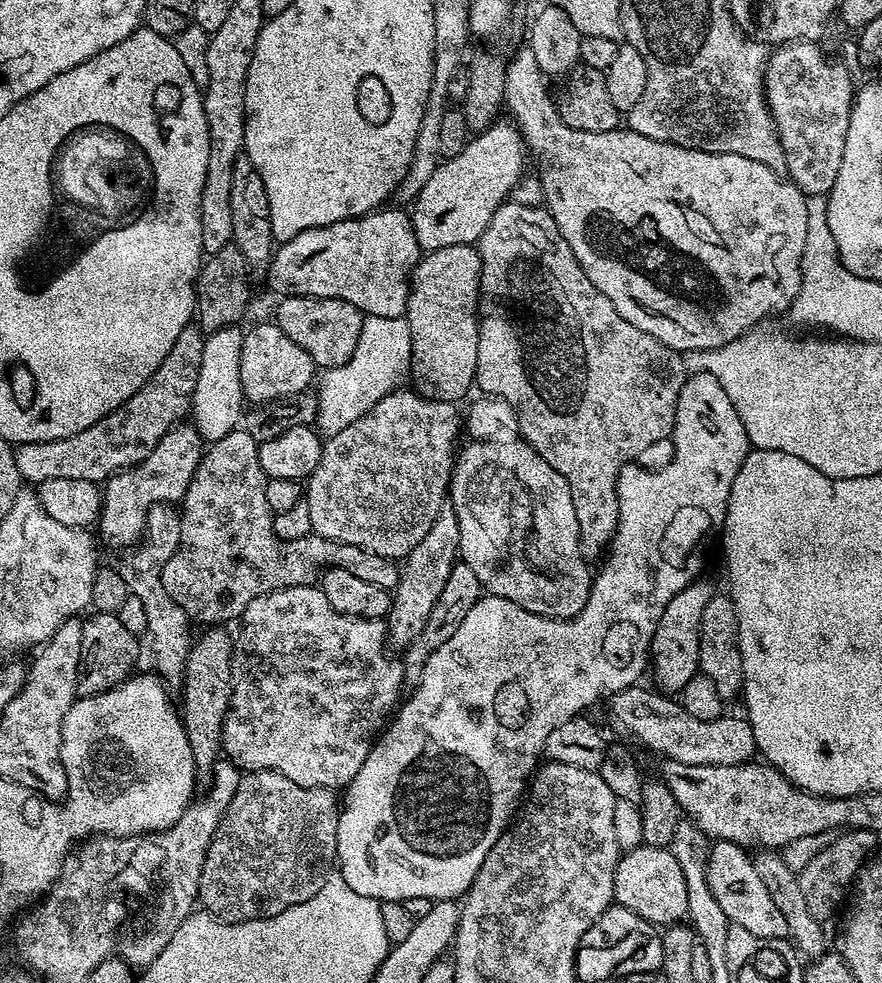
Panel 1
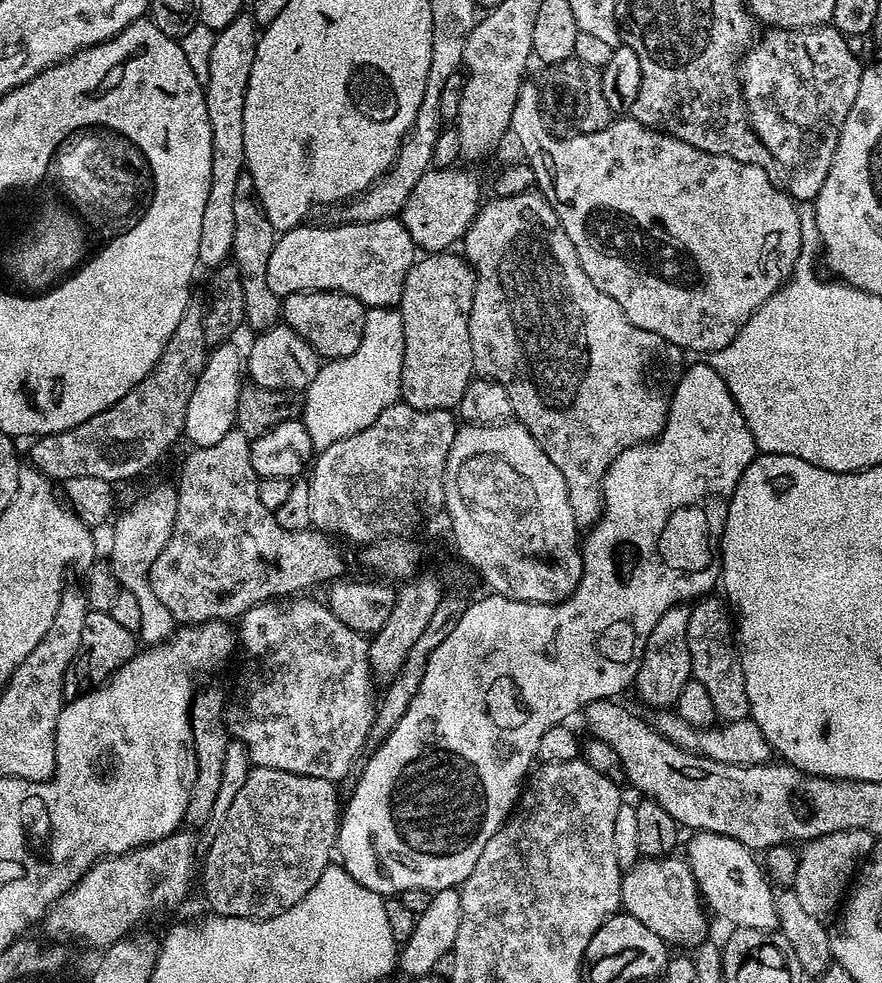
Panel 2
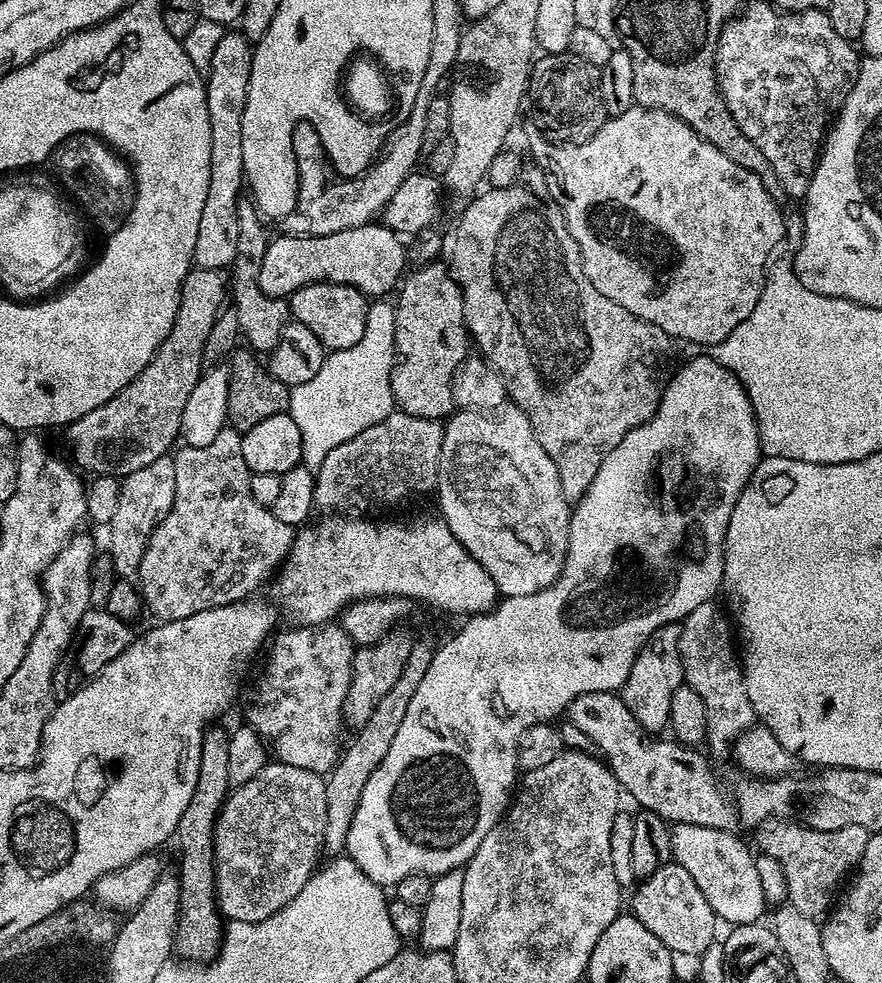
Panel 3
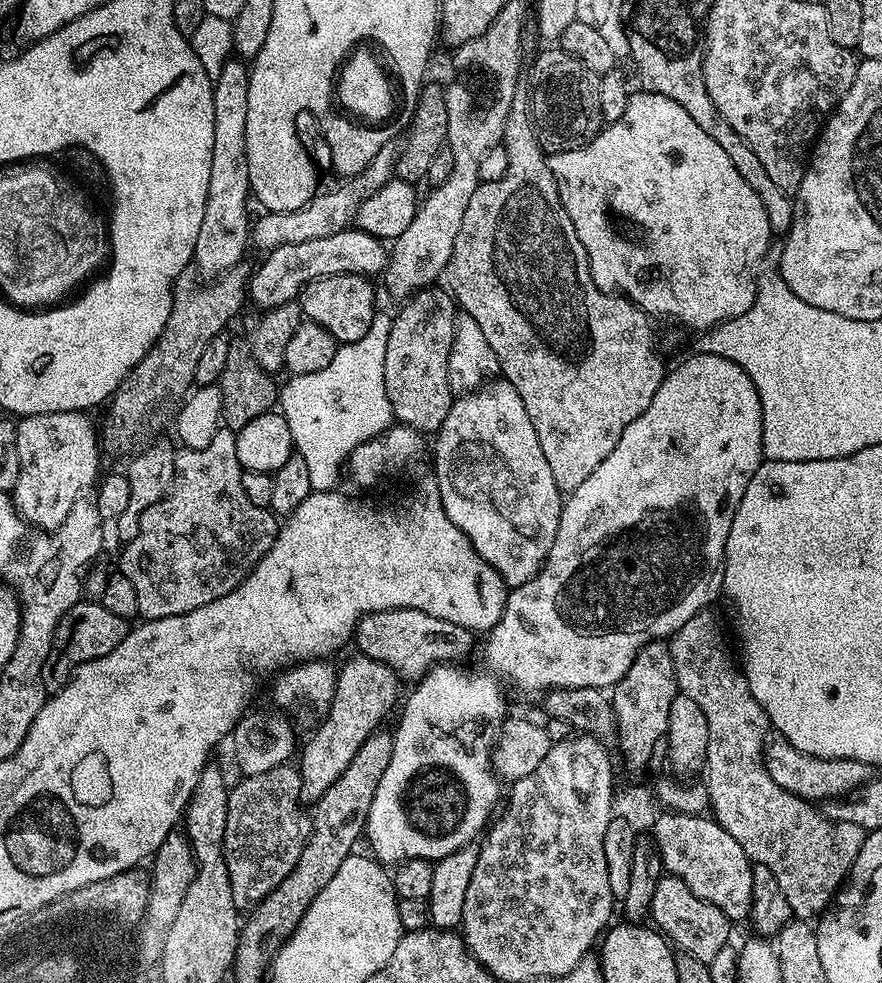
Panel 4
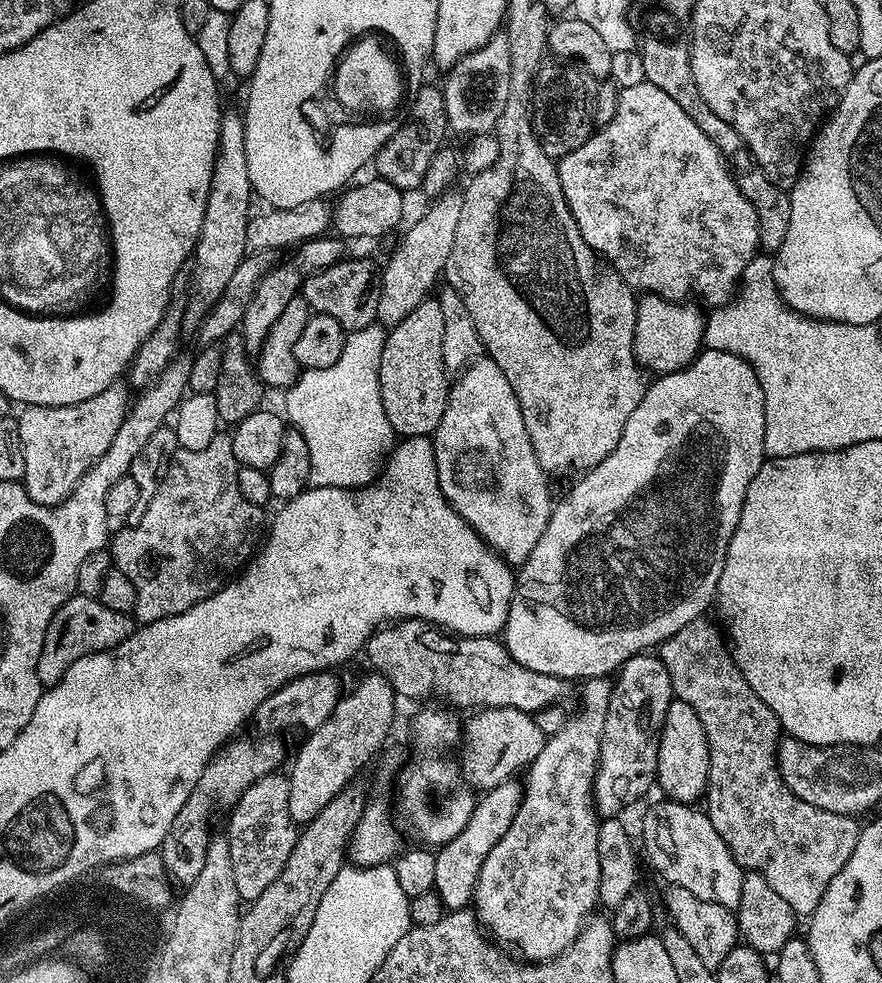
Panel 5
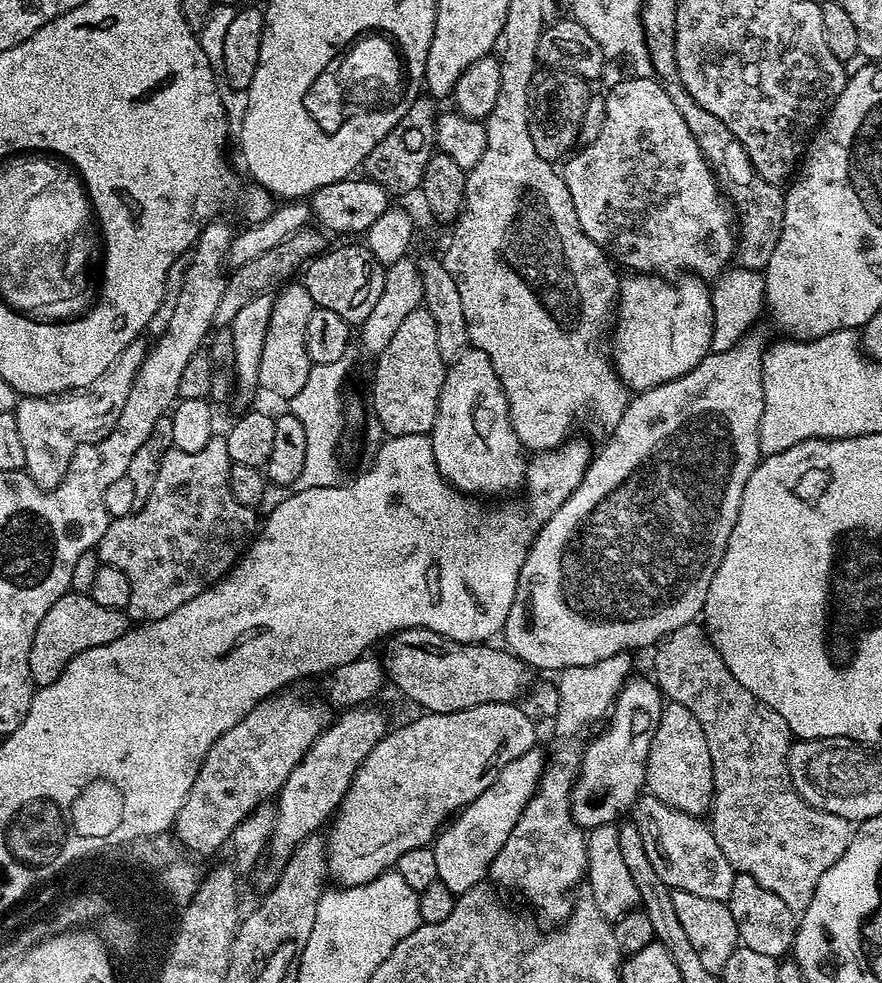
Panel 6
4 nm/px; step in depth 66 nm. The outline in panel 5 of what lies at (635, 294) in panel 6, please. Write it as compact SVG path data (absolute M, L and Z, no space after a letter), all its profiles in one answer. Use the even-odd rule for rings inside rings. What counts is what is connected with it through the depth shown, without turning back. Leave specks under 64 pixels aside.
M651 294L641 295L636 306L634 330L634 350L641 368L652 374L677 372L695 360L702 351L706 319L705 313L699 310L692 302L663 300L661 296Z

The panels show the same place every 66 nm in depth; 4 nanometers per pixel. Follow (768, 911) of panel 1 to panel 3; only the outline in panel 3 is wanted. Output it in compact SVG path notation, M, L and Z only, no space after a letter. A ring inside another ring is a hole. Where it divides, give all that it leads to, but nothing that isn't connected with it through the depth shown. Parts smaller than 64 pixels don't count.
M677 824L672 828L672 860L694 878L698 890L706 894L706 902L728 926L757 923L766 911L756 856L736 835L735 831L723 832L710 826Z

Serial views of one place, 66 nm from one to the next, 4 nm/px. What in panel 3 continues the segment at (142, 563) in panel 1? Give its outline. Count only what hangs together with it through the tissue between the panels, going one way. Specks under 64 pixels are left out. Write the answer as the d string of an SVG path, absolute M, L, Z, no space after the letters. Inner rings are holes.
M171 455L154 458L150 466L142 466L142 470L134 470L134 474L123 477L118 507L106 526L106 532L109 532L107 551L116 567L117 577L135 577L152 532L170 506L174 506L174 462Z

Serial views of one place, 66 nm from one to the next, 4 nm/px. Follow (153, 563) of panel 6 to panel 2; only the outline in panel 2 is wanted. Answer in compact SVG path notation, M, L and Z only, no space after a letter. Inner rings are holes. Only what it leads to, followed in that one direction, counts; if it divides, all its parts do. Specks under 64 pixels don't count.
M232 427L214 446L193 447L180 468L174 530L170 542L162 554L154 558L154 566L150 566L150 586L154 596L166 606L166 610L170 610L177 625L205 624L207 620L228 622L231 616L239 618L268 600L307 593L307 588L315 584L327 585L341 575L344 556L336 545L339 543L331 535L319 530L282 530L276 514L262 506L262 498L258 498L261 477L257 476L250 462L251 445L249 436L242 434L240 428Z

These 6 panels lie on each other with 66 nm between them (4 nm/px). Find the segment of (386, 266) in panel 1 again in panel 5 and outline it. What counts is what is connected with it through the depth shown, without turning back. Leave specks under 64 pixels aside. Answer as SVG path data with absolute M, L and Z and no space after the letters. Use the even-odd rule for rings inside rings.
M325 234L316 237L315 240L308 240L299 245L289 255L293 255L289 260L281 259L265 274L262 282L258 282L250 306L246 306L244 321L241 322L238 329L242 334L248 353L259 353L260 347L264 345L265 338L270 334L270 330L274 326L274 322L278 322L278 314L282 314L282 310L286 310L286 305L290 301L297 299L298 293L303 289L308 277L320 271L321 268L328 268L332 264L337 264L340 260L345 259L345 241L340 238L331 240L330 237L331 235Z

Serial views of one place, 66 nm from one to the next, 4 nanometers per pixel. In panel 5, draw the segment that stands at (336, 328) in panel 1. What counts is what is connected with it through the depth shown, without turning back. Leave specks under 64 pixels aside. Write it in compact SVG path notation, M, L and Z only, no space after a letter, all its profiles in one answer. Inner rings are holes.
M345 258L337 264L308 277L302 289L302 298L313 313L330 314L344 328L345 333L362 330L376 320L378 298L380 297L381 269L372 260L351 260Z

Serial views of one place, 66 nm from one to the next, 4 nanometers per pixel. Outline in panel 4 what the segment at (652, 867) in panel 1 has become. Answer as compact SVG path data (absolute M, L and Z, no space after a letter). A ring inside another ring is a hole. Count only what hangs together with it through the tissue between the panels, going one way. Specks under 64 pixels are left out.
M661 876L654 889L650 920L680 952L689 952L694 958L705 962L712 960L714 954L729 943L730 921L726 914L722 914L718 906L698 898L698 894L694 894L694 890L690 890L690 886L686 886L686 882L677 876Z

